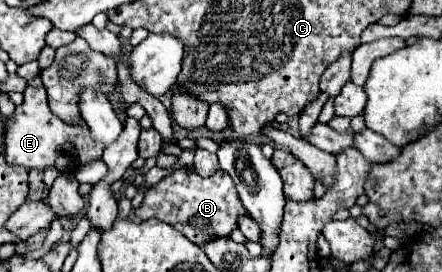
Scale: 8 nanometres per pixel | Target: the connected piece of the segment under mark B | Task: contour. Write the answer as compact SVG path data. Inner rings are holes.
M176 170L174 174L162 178L156 186L148 188L142 204L134 210L140 220L162 220L198 246L204 246L206 240L212 240L214 236L230 236L242 212L246 210L242 208L234 182L222 170L210 178L202 178L196 172L188 174L186 170Z

